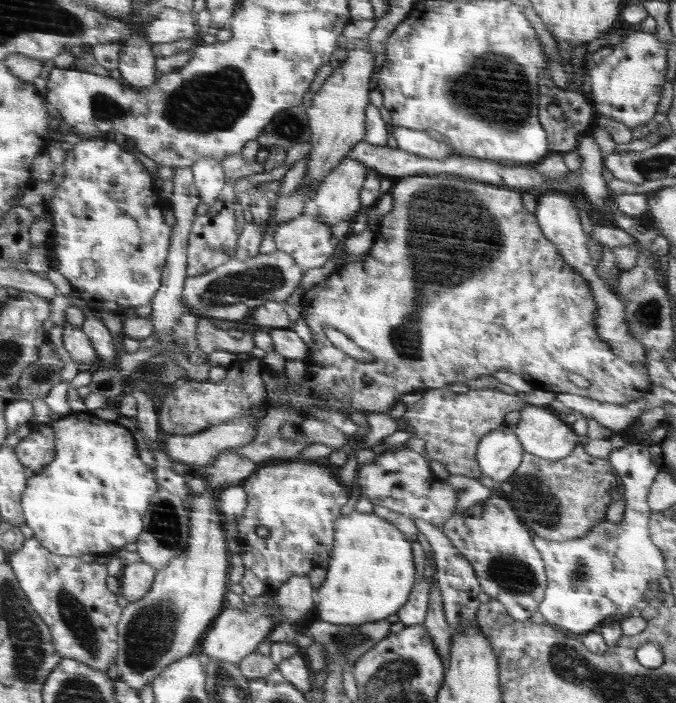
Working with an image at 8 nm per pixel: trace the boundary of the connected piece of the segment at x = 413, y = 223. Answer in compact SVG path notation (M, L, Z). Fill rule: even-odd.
M440 174L440 175L414 175L396 179L393 183L390 194L393 198L393 206L390 212L380 220L380 226L377 226L372 244L368 253L358 262L344 263L344 265L334 269L330 276L324 281L312 286L305 291L302 296L301 313L306 317L306 323L310 327L312 340L314 340L313 350L309 350L310 360L308 364L309 375L302 380L301 384L291 384L285 375L277 374L277 378L273 374L272 368L264 364L262 360L248 359L242 361L238 359L232 363L227 371L227 376L221 382L196 382L191 380L182 385L182 388L173 390L169 397L165 398L160 407L160 423L166 433L171 435L196 435L205 432L215 427L229 424L228 422L238 421L245 417L258 416L273 408L283 407L296 412L304 417L305 411L314 409L318 403L325 403L328 407L335 407L340 410L344 417L349 418L349 413L343 409L354 408L359 409L362 415L372 413L387 413L393 407L401 402L402 396L406 394L425 392L428 389L447 389L447 386L455 383L465 383L470 380L478 379L482 376L491 376L498 370L506 370L507 372L520 376L534 390L545 390L546 392L567 393L598 400L598 402L608 402L611 404L627 404L639 400L644 394L651 392L654 388L649 380L646 369L646 362L627 364L618 358L612 348L598 336L596 328L594 328L594 296L590 286L586 284L586 278L582 278L581 274L570 267L565 259L561 256L558 248L554 246L554 242L550 240L541 230L540 224L537 222L536 214L528 214L528 210L522 204L522 192L517 189L508 187L496 186L482 182L472 182L468 178L460 175ZM324 325L331 326L340 332L343 332L354 344L357 344L368 354L374 356L374 364L358 363L354 358L340 351L336 346L332 345L324 334ZM456 366L466 366L463 372L457 372ZM568 373L578 374L584 377L589 383L589 388L578 388L567 378ZM367 376L372 379L371 384L364 384L362 377Z

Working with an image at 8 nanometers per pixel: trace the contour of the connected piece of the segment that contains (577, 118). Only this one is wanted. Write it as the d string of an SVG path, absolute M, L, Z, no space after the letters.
M542 70L539 76L540 86L540 121L542 126L549 131L550 150L563 154L578 148L580 137L586 134L592 125L596 112L590 101L585 99L581 93L570 88L560 90L546 70Z

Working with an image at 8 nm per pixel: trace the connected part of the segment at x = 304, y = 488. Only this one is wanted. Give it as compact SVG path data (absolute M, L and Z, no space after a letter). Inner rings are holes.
M299 458L288 459L285 462L265 462L257 473L242 482L242 488L247 494L247 504L242 519L238 520L236 526L239 554L245 568L240 584L248 596L272 593L290 580L290 577L308 575L322 560L331 560L328 554L334 546L334 522L340 518L340 508L348 502L348 490L332 476L328 466ZM256 528L266 528L268 537L258 536Z

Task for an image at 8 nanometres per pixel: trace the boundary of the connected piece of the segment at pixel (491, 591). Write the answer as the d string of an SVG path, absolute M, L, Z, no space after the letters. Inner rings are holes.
M489 497L461 514L455 514L441 530L474 567L482 592L501 602L510 617L518 621L530 620L545 598L548 575L540 551L532 544L530 530L518 520L516 508L502 498Z

